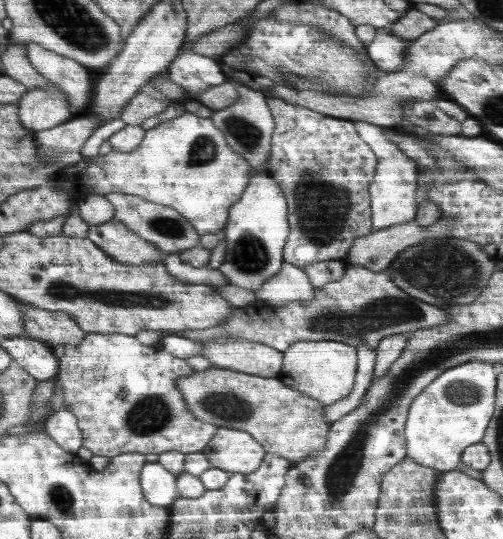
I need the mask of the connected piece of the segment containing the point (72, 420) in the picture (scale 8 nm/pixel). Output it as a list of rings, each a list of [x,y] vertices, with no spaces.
[[[65,408],[53,413],[50,420],[51,435],[63,448],[77,453],[84,446],[85,436],[76,413]]]

